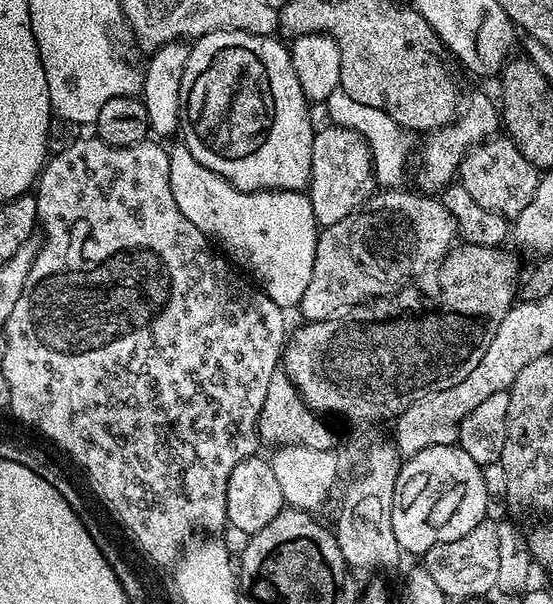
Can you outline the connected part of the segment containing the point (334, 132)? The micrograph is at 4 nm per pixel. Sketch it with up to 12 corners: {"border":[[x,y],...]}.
{"border":[[333,123],[312,143],[308,196],[319,226],[376,190],[370,146]]}

